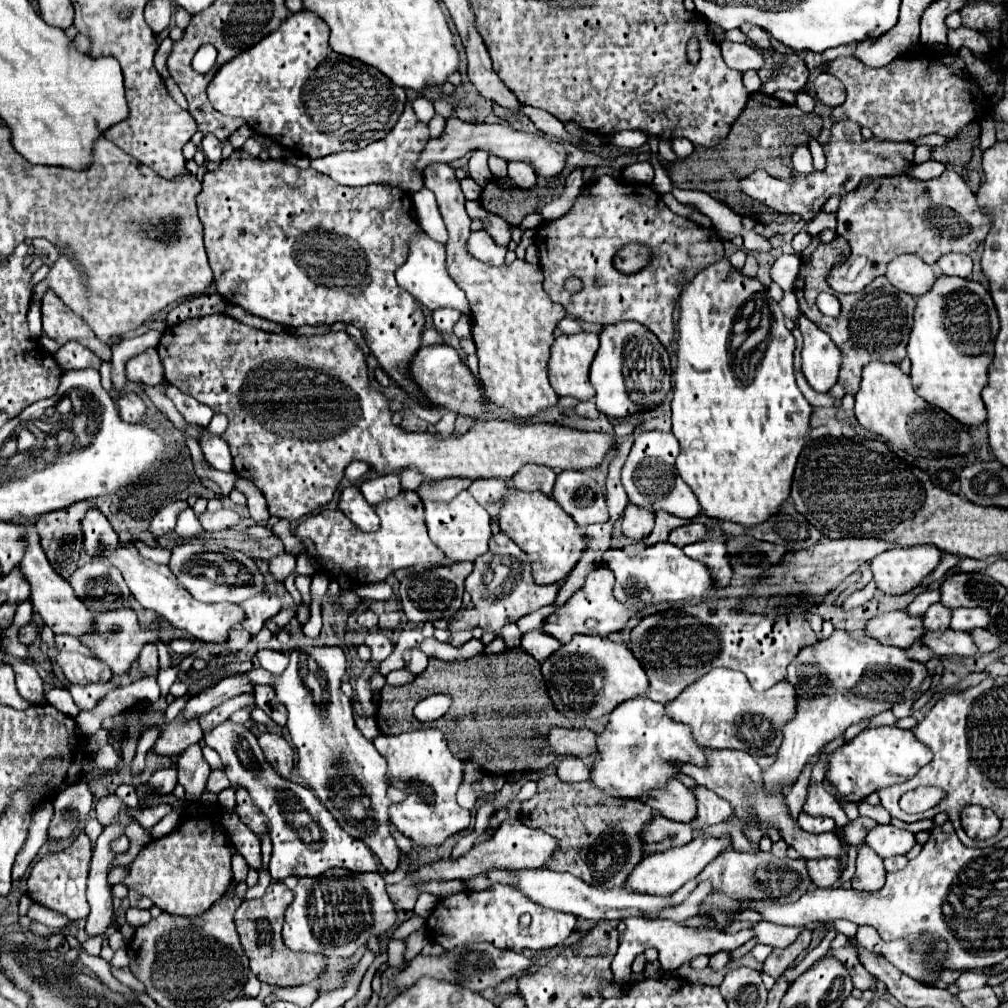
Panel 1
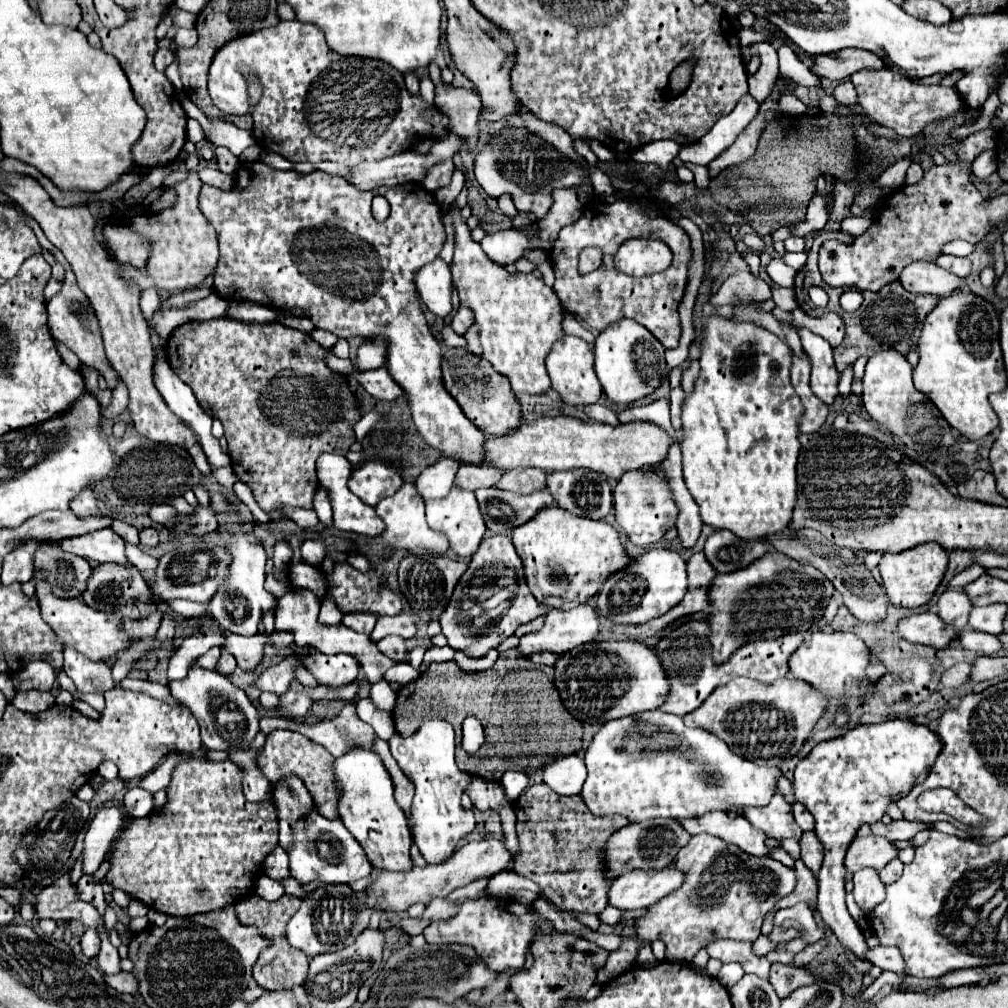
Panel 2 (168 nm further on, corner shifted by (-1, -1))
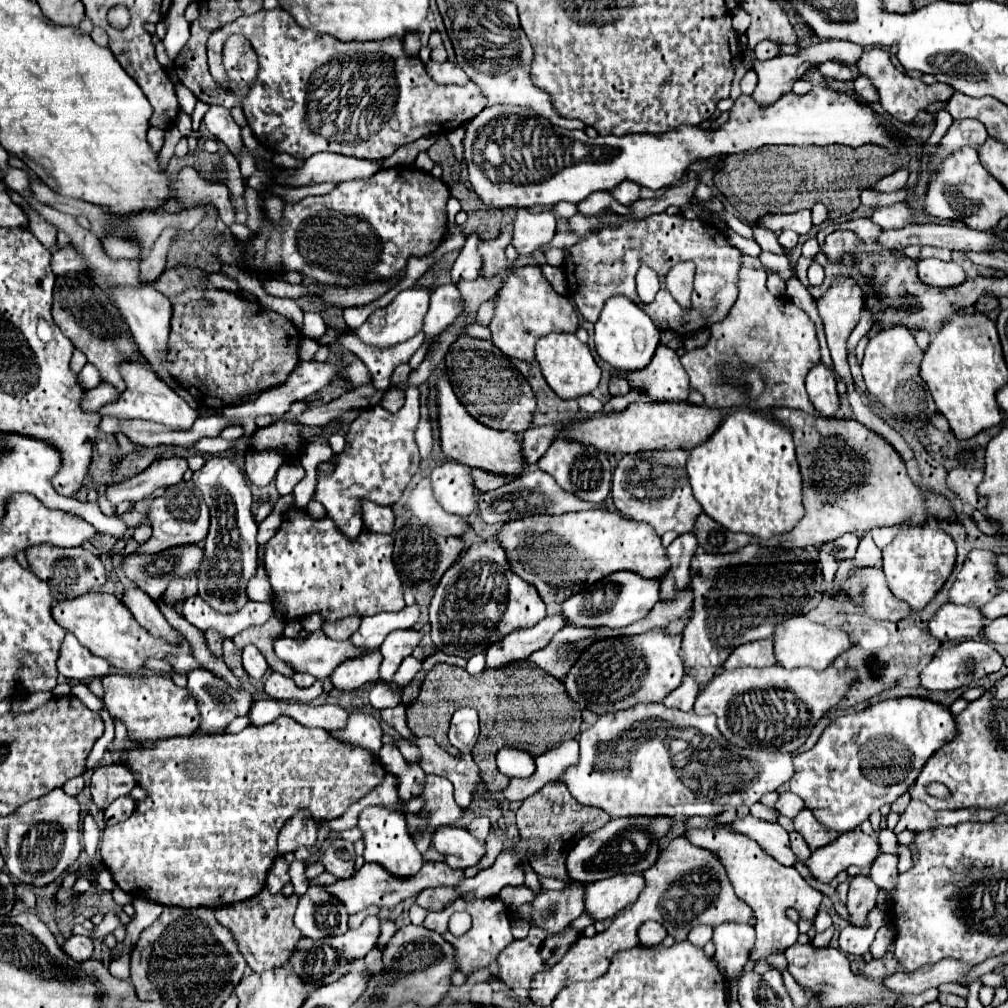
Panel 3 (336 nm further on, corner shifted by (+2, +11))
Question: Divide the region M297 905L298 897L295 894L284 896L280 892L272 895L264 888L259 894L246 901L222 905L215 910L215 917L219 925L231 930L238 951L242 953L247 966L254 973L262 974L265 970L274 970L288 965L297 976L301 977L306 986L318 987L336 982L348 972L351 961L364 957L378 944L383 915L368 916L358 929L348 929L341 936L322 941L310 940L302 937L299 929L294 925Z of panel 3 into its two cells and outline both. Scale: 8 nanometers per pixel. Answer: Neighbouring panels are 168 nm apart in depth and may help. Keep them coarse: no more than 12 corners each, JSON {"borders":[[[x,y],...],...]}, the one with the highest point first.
{"borders":[[[264,888],[215,910],[254,973],[287,965],[298,897]],[[383,915],[328,940],[302,937],[287,965],[306,986],[336,982],[378,944]]]}

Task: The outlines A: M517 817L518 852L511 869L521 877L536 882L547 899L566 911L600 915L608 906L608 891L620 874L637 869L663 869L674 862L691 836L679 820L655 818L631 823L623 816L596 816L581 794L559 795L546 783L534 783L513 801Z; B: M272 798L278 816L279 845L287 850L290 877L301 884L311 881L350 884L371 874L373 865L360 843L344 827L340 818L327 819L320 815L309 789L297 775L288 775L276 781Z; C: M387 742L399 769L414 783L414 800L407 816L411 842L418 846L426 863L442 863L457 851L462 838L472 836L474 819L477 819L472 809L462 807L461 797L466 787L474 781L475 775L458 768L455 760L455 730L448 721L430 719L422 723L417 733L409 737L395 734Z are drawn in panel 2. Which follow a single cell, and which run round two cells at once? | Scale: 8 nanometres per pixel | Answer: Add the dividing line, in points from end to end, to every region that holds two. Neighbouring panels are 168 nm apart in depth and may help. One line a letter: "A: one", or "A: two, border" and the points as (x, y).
A: two, border (630, 822), (617, 830), (604, 846), (604, 861), (609, 875), (614, 878)
B: two, border (314, 808), (312, 807), (300, 816), (291, 826), (292, 839), (287, 849)
C: one

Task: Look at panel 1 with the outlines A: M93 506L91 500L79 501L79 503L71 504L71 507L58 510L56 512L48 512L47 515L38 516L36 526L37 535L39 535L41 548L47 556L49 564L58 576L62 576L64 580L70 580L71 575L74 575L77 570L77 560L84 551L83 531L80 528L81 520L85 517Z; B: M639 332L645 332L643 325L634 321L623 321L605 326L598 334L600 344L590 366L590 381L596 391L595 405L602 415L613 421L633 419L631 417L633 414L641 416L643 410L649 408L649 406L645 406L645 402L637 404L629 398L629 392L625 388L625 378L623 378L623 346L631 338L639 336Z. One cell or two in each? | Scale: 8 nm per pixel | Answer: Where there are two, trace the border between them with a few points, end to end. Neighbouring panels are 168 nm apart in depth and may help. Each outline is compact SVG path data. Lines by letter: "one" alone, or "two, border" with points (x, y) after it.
A: one
B: one

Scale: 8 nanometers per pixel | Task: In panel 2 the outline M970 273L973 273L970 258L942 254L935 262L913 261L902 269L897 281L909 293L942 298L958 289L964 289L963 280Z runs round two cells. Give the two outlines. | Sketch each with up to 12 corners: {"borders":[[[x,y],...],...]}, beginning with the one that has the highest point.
{"borders":[[[940,255],[935,261],[953,275],[965,280],[973,273],[970,258]],[[913,261],[897,281],[937,298],[964,289],[961,277],[933,261]]]}

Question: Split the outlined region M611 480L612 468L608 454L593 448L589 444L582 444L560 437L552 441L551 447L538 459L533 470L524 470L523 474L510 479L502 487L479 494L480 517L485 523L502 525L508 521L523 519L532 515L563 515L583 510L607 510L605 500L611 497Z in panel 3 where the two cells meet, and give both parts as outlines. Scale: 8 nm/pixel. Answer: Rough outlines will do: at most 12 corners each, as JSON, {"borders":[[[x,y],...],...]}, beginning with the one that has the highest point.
{"borders":[[[557,438],[536,462],[568,493],[610,496],[609,456]],[[538,467],[479,494],[480,517],[532,515],[607,510],[568,493]]]}

